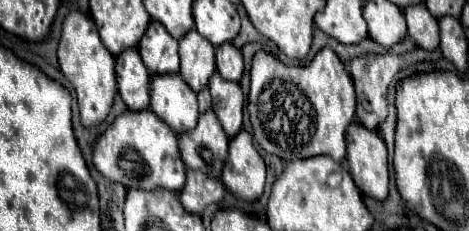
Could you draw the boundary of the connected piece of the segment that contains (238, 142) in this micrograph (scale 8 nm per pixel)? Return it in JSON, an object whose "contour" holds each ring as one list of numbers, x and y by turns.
{"contour":[[241,131,229,141,229,157,221,179,233,195,245,201,257,201,263,195,265,161,247,131]]}

